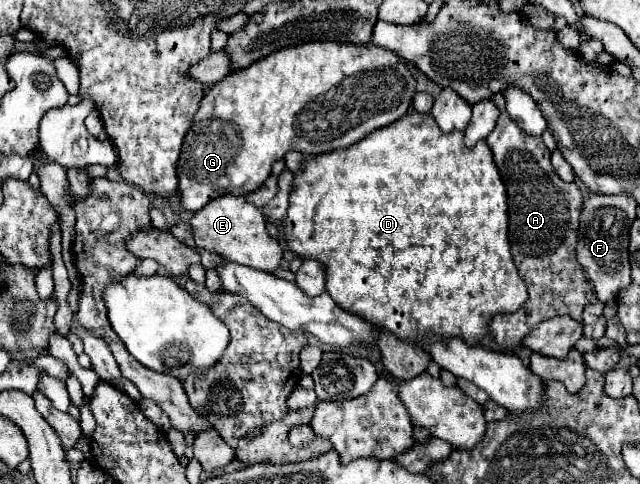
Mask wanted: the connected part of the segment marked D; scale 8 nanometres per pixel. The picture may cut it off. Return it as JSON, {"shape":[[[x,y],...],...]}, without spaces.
{"shape":[[[411,113],[401,117],[399,121],[373,131],[371,135],[363,137],[363,141],[347,147],[335,149],[323,155],[309,155],[301,165],[301,173],[294,176],[291,195],[289,195],[289,209],[283,225],[283,237],[287,247],[303,257],[315,259],[325,269],[325,287],[327,293],[335,299],[335,303],[351,313],[363,313],[363,317],[371,317],[375,325],[383,325],[389,333],[397,335],[403,341],[417,341],[423,333],[439,333],[447,337],[461,337],[467,345],[479,345],[489,335],[489,321],[497,313],[515,313],[527,301],[527,287],[523,279],[517,275],[513,265],[513,257],[509,253],[509,239],[507,239],[507,195],[505,185],[495,169],[495,161],[491,157],[491,149],[487,149],[485,141],[479,141],[473,149],[463,145],[463,133],[443,133],[435,123],[433,115]]]}

